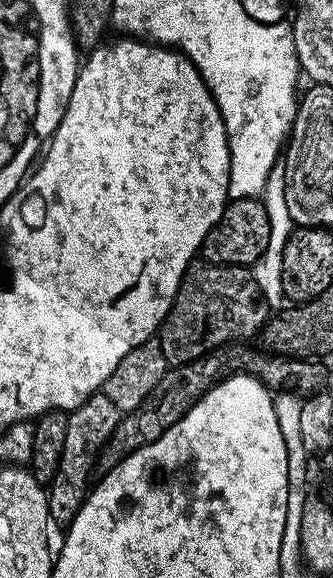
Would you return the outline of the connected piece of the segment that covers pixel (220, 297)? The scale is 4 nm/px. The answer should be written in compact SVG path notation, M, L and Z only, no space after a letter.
M202 261L191 264L182 276L178 294L162 321L156 340L162 344L167 366L173 367L203 357L220 345L250 339L267 320L266 300L247 266L214 265L210 261Z

